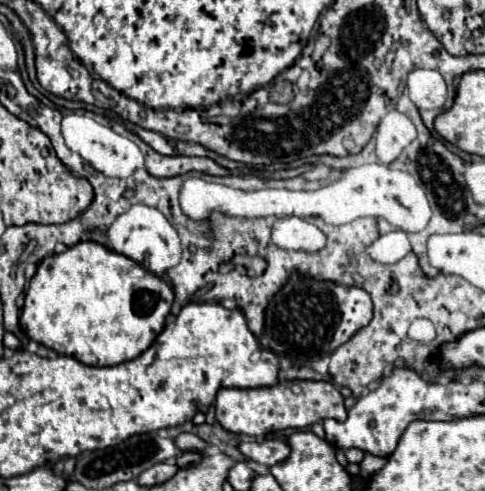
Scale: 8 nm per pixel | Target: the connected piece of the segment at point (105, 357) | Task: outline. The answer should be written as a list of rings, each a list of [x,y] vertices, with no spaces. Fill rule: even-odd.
[[[79,242],[63,254],[51,254],[39,262],[37,274],[25,292],[21,326],[27,336],[59,354],[77,358],[89,366],[115,366],[145,352],[165,328],[173,304],[173,288],[167,280],[151,274],[135,260],[109,250],[97,242]]]

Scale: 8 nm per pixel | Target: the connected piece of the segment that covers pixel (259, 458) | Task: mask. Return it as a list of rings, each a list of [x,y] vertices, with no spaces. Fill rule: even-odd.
[[[269,438],[263,442],[241,442],[239,450],[245,458],[255,460],[255,462],[265,464],[265,466],[281,464],[291,454],[291,446],[279,438]]]

